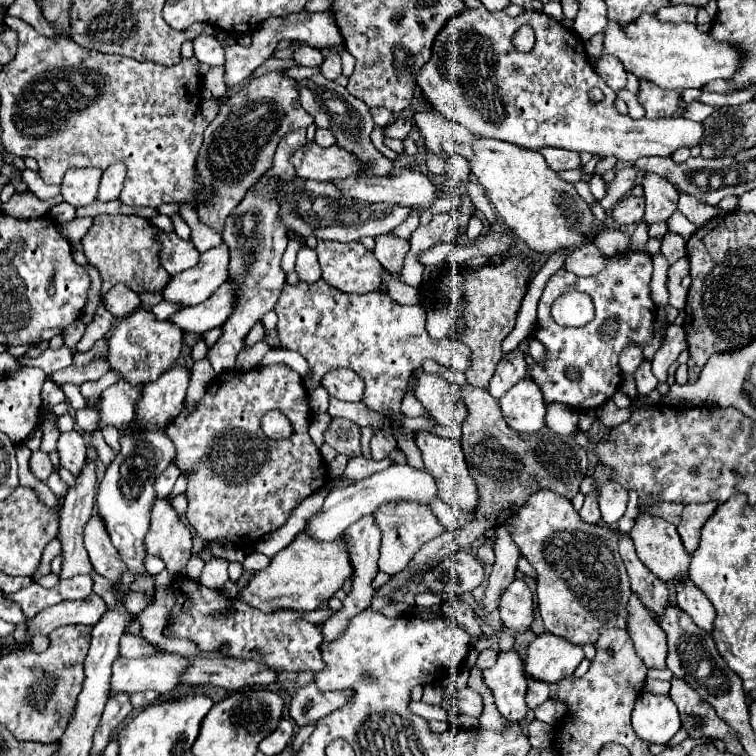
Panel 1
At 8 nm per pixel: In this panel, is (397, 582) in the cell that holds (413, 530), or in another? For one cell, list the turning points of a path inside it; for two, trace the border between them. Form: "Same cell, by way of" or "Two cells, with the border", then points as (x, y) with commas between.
Two cells, with the border (391, 576), (403, 571), (410, 564), (412, 557), (420, 550), (420, 547), (423, 547), (428, 541), (435, 539), (438, 535), (442, 535), (445, 532)

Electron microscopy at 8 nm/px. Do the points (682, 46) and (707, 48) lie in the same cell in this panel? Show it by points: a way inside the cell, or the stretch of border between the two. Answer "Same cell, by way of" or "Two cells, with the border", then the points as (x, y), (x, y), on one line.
Same cell, by way of (699, 52)

